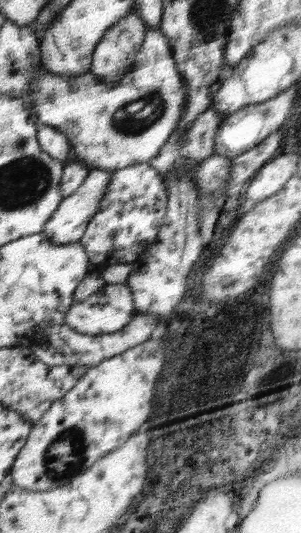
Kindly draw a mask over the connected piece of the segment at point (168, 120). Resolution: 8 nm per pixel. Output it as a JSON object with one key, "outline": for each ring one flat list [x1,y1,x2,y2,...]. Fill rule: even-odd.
{"outline":[[149,26,137,59,120,85,72,87,68,76,38,71,31,89,37,124,50,125,65,133,80,163,94,170,124,169,152,160,168,143,187,105,182,75,174,67,168,38,160,28],[70,123,80,129,78,135,69,134]]}

